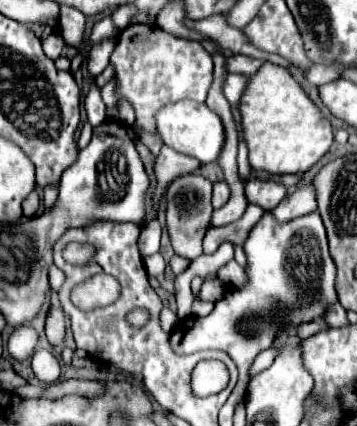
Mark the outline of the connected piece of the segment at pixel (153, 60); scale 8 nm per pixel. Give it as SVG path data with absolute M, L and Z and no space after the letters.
M133 24L119 34L117 48L111 54L115 66L117 96L125 96L135 106L135 126L155 132L155 112L177 100L205 102L213 82L213 60L207 50L193 40L177 38L155 26Z

